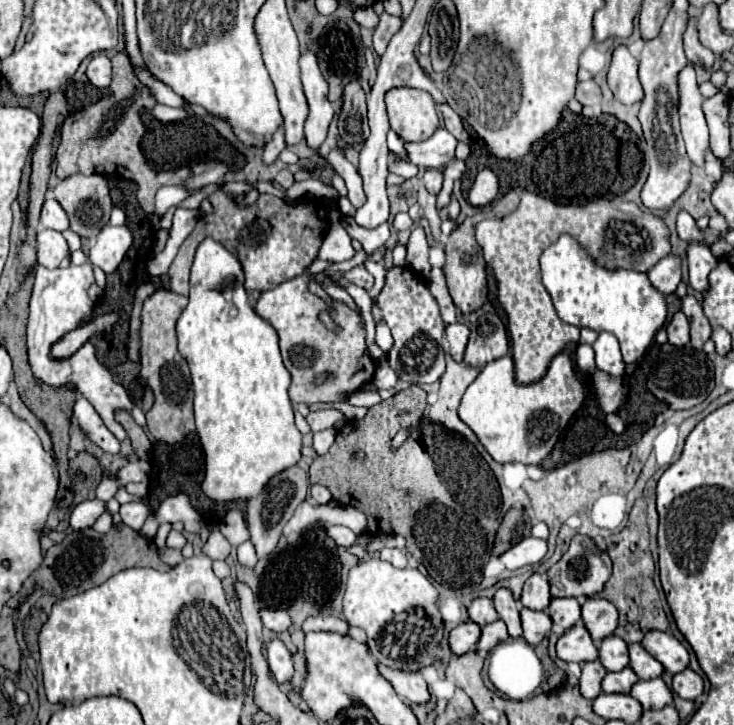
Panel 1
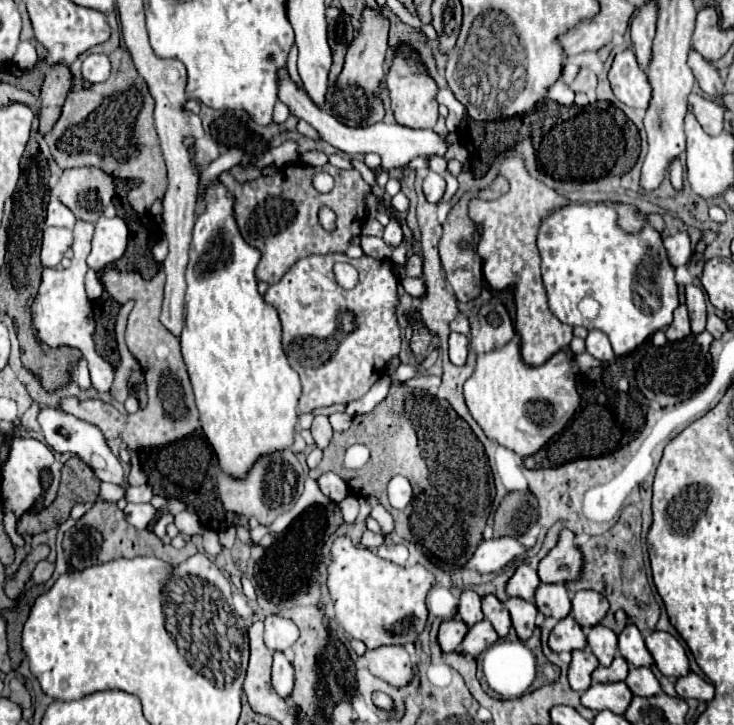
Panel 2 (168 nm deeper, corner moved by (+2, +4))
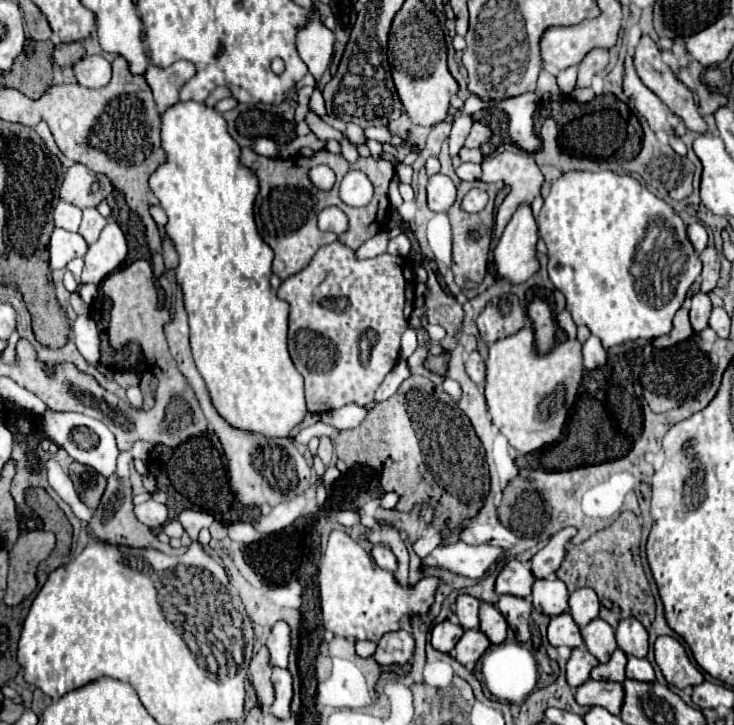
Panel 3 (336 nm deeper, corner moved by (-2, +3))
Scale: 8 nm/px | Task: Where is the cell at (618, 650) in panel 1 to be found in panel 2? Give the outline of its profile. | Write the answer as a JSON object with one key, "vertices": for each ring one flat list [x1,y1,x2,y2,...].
{"vertices":[[593,626,587,634,587,642,589,648,593,650,593,654,597,656,597,660,601,662,601,666,611,666,613,658,617,656,617,636,613,630,605,628,605,626]]}

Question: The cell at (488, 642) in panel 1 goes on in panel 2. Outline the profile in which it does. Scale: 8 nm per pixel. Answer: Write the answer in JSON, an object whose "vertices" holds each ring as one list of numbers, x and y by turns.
{"vertices":[[481,620,481,622,477,622,475,626,469,628,465,640,461,642,461,650,463,650,463,654,479,656,485,648,489,648,497,640,499,640,499,636,497,636,495,628,491,626,491,622]]}

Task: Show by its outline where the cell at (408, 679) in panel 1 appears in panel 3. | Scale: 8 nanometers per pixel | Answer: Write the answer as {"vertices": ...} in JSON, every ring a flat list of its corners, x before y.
{"vertices":[[399,629,399,631,391,631,379,639,377,651,373,657,383,667,389,667,395,663,405,665,413,657,413,647,415,647,415,641,413,641,411,633,407,633,405,629]]}

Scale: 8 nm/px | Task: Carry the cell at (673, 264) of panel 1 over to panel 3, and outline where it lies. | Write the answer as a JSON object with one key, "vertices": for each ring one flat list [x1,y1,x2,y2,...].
{"vertices":[[693,223,693,225,687,227,687,233,689,233,689,239,691,239,693,247,697,249,697,253,701,253,707,247,707,241,709,241,707,229,701,223]]}

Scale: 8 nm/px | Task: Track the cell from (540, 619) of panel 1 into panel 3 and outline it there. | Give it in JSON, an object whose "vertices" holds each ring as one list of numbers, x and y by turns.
{"vertices":[[501,595,499,601,495,603,495,607,501,611,501,615,509,623,509,627,515,631,517,639,521,643,529,641,529,637,531,637,531,633,529,633,529,615,533,611,531,603,527,599,515,597,515,595]]}

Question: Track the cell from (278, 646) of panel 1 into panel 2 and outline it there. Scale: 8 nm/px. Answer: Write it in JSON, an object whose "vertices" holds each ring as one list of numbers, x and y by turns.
{"vertices":[[285,652,273,654,273,686,279,696,291,696,293,692,293,666]]}

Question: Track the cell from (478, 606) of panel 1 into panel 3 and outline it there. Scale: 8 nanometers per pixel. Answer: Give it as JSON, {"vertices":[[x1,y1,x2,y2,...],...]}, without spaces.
{"vertices":[[459,595,457,601,455,601,455,615,459,619,459,625,463,629,477,629,479,627,479,617,477,617,477,611,479,611,479,601,471,595]]}

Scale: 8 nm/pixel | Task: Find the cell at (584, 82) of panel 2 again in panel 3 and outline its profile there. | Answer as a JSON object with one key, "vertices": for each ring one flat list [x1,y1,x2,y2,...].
{"vertices":[[591,49,587,53,587,57,581,61,579,65,579,79,577,79,577,87,589,87,591,85,591,77,599,71,603,71,609,63,609,51,607,49]]}

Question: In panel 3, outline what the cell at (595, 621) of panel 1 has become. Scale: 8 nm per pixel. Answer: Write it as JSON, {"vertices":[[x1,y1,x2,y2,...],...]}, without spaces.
{"vertices":[[577,589,569,595,569,611,579,627,585,627,599,615,599,599,591,589]]}

